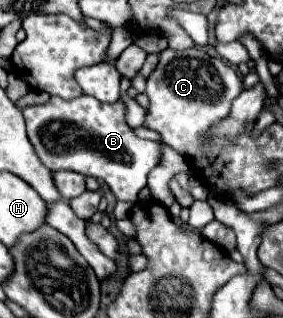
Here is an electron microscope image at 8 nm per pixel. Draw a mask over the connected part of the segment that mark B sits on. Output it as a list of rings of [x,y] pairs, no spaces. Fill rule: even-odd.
[[[79,95],[69,101],[51,97],[47,103],[23,107],[27,137],[47,169],[69,169],[81,175],[103,179],[119,201],[137,201],[139,189],[147,185],[149,171],[161,165],[163,155],[161,143],[139,139],[135,135],[135,131],[125,121],[125,113],[125,103],[117,101],[113,105],[107,105],[91,95]],[[71,125],[83,133],[61,133],[73,131]]]

